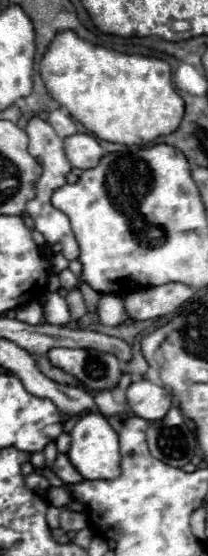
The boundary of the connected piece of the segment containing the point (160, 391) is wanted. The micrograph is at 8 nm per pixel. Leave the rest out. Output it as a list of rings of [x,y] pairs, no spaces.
[[[148,379],[134,381],[126,391],[126,399],[132,413],[146,421],[162,419],[172,407],[170,393],[162,385],[156,385]]]

